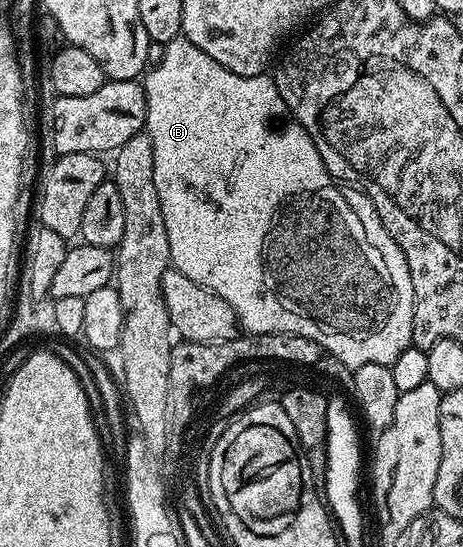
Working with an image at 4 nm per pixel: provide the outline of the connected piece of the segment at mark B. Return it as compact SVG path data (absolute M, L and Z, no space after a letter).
M185 36L165 43L161 50L162 59L159 60L158 66L151 65L144 74L144 133L152 140L152 180L156 180L156 196L160 196L160 208L164 212L164 228L168 228L173 269L184 272L188 280L196 280L196 284L228 300L228 304L236 312L239 327L246 334L292 333L308 337L322 346L325 353L336 356L349 368L360 364L376 364L376 358L388 352L396 352L396 356L400 356L400 352L404 352L405 348L400 346L400 298L396 298L396 288L404 284L404 274L410 273L404 252L384 228L372 200L361 190L343 184L331 176L306 129L290 115L290 109L284 104L273 77L262 82L266 74L234 74L224 68L224 64L216 64L216 60L208 56L208 52L200 52L200 48L196 48L196 44L192 44L192 40Z

